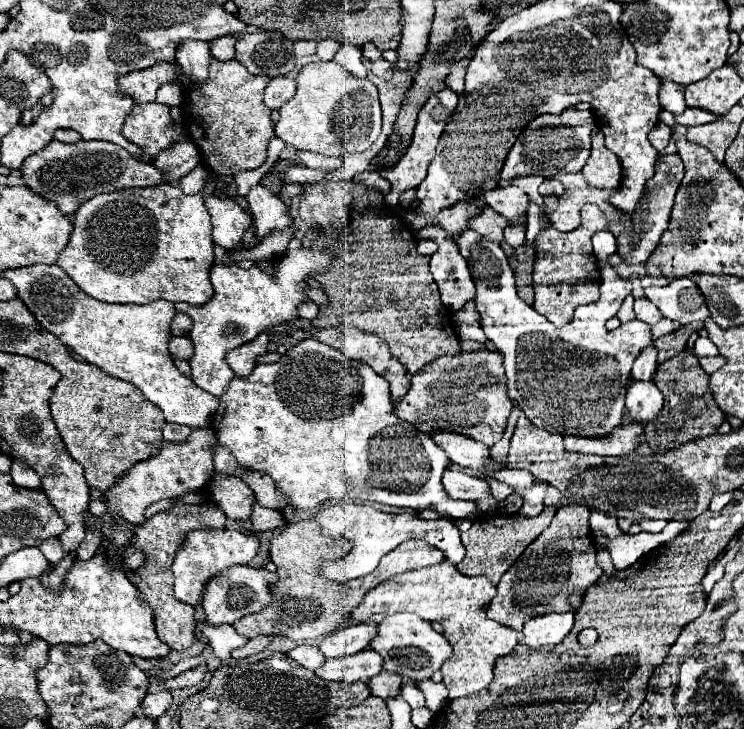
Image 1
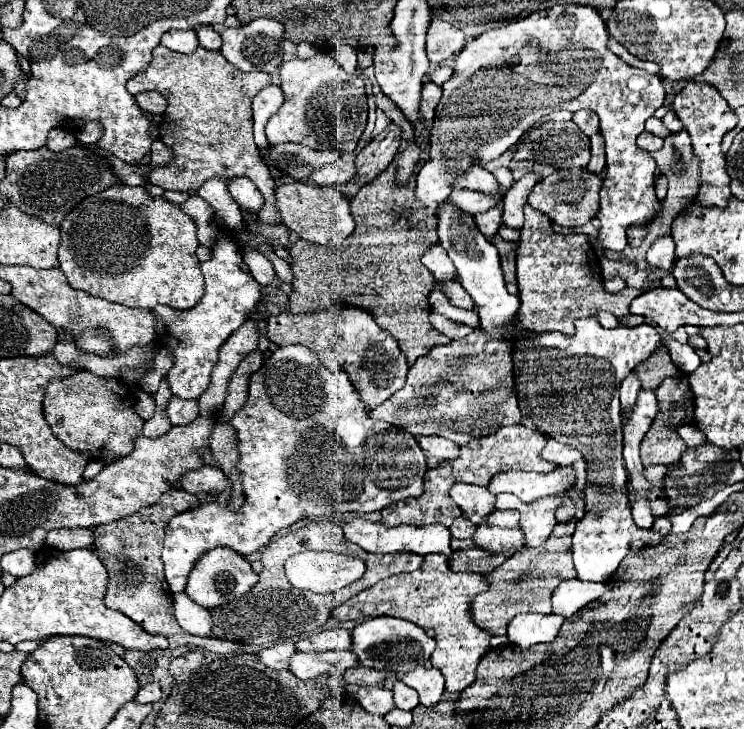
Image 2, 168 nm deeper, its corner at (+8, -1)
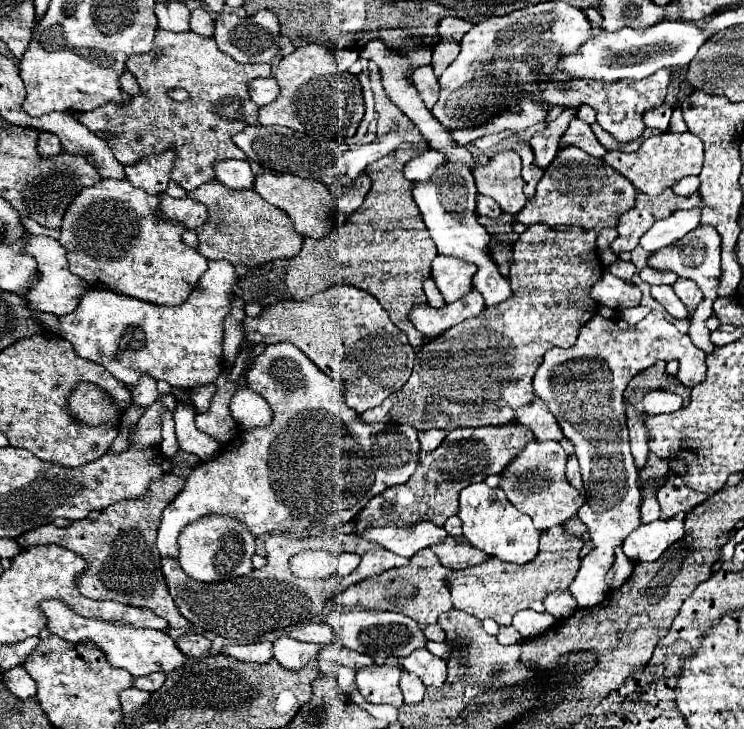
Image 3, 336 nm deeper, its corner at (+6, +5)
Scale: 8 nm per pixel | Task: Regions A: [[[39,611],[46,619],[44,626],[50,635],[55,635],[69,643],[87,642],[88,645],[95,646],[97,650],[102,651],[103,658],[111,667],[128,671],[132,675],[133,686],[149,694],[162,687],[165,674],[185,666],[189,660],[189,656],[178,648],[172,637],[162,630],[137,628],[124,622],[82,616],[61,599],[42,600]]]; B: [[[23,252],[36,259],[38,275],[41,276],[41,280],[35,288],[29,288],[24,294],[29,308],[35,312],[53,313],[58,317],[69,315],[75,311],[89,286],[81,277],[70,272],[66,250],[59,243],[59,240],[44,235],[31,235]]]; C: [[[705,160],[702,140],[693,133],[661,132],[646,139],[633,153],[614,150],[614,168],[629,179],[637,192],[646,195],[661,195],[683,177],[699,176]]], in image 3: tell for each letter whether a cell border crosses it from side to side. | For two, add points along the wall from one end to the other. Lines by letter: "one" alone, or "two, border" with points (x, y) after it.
A: two, border (164, 674), (160, 671), (154, 671), (150, 674), (133, 678)
B: one
C: one

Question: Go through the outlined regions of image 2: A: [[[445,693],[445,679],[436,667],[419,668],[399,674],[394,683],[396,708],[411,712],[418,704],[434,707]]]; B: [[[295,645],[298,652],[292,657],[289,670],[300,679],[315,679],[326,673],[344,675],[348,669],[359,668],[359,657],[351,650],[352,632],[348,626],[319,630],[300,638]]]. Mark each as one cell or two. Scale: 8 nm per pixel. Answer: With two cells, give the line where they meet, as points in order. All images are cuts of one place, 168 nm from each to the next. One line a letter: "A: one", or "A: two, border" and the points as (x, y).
A: two, border (397, 679), (415, 691), (418, 695), (419, 703)
B: two, border (350, 650), (324, 651), (298, 651)

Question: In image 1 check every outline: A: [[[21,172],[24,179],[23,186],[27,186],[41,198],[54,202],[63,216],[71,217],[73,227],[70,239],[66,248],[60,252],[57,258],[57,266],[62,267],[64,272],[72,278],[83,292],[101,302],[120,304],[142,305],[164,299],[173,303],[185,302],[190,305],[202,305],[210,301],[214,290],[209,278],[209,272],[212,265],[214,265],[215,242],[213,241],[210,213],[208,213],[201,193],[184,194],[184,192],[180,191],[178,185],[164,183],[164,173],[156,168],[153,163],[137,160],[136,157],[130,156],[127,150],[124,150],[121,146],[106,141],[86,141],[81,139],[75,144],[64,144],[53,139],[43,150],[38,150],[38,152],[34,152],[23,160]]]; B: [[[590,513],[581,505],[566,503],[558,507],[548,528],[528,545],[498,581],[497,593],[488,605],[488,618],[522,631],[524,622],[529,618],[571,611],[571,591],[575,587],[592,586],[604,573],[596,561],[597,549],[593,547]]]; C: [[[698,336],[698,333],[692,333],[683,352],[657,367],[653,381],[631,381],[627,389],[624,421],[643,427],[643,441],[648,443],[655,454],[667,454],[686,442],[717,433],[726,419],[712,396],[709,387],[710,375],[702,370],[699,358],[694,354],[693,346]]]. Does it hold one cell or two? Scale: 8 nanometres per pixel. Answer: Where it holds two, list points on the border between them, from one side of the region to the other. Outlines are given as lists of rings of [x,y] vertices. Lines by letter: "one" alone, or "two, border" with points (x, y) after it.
A: two, border (163, 183), (145, 187), (126, 187), (115, 191), (98, 193), (84, 201), (72, 216)
B: one
C: two, border (653, 380), (653, 383), (662, 394), (662, 406), (656, 417), (648, 421), (644, 427)

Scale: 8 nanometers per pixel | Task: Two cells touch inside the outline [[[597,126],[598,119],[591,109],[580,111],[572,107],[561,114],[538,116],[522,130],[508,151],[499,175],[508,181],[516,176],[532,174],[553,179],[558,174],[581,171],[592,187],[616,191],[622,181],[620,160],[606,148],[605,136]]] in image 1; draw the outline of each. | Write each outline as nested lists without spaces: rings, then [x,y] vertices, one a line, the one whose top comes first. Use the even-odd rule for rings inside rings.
[[[572,107],[561,114],[538,116],[522,130],[508,151],[499,175],[509,181],[516,176],[536,174],[553,179],[558,174],[580,172],[590,157],[591,135],[597,126],[598,119],[591,109],[580,111]]]
[[[600,127],[592,131],[590,157],[581,172],[592,187],[616,191],[622,181],[621,164],[614,152],[606,148],[602,133]]]

